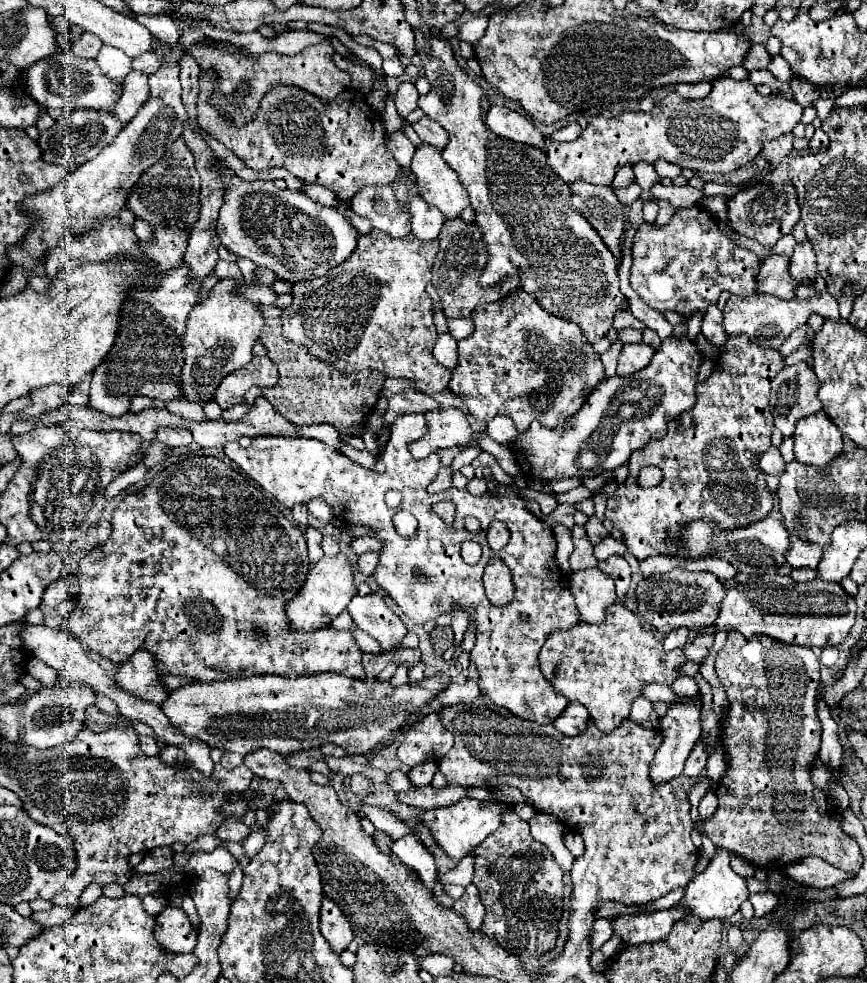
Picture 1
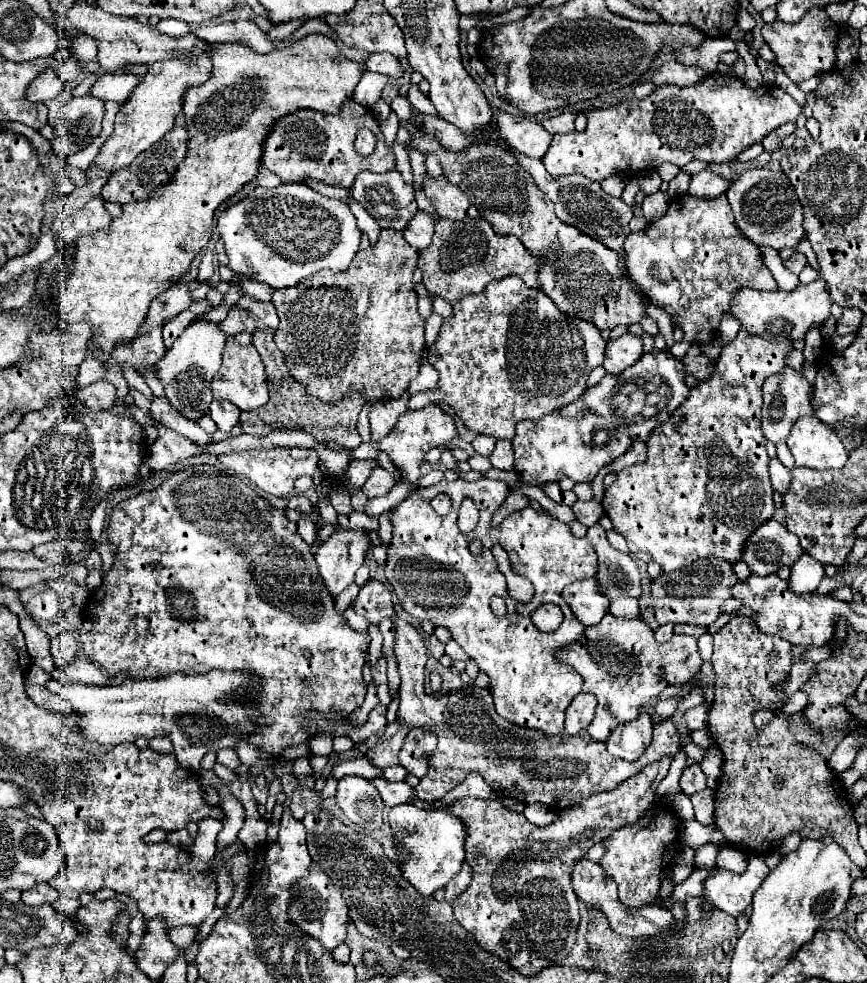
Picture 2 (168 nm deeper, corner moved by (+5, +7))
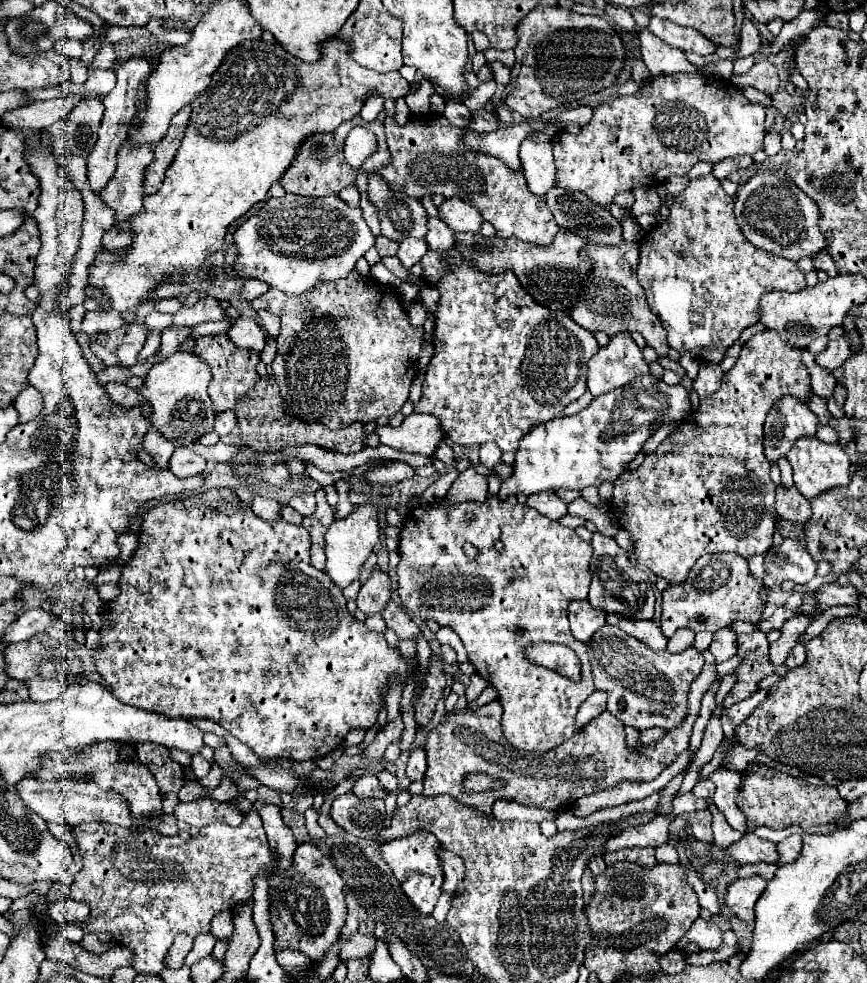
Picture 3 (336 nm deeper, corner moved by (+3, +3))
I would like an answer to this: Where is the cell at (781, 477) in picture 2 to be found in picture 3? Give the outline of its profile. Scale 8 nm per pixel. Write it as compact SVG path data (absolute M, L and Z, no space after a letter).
M783 484L777 486L777 502L775 502L775 510L779 514L779 518L797 522L797 524L805 524L811 516L811 508L809 508L809 500L803 494L797 494L797 488L785 488Z

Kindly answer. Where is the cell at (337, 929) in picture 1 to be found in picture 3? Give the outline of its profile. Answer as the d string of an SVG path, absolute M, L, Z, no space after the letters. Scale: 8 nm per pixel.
M301 842L293 854L293 864L287 870L275 870L269 878L271 924L277 936L275 948L289 948L307 954L309 958L325 958L325 950L337 942L347 918L343 880L333 862L313 842Z

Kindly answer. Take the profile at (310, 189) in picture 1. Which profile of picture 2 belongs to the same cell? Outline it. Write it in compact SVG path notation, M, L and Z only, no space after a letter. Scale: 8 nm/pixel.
M349 200L347 202L349 204L349 208L351 208L351 212L357 216L357 222L359 222L359 228L369 236L369 242L371 244L375 244L377 242L377 236L379 236L379 232L381 232L381 228L379 228L379 224L359 206L359 204L355 204L355 200Z

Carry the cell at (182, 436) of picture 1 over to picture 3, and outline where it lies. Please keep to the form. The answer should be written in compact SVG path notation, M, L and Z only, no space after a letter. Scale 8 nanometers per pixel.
M179 448L175 450L175 454L169 460L169 470L177 476L177 478L187 478L187 476L197 476L205 470L205 458L193 454L187 448Z

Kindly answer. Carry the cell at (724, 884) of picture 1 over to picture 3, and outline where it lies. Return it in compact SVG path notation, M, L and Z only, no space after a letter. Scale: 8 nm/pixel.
M761 876L739 878L727 886L727 892L723 896L723 906L729 908L737 918L745 922L753 922L755 920L753 906L761 896L761 892L765 890L765 886L767 886L767 880L763 880Z

